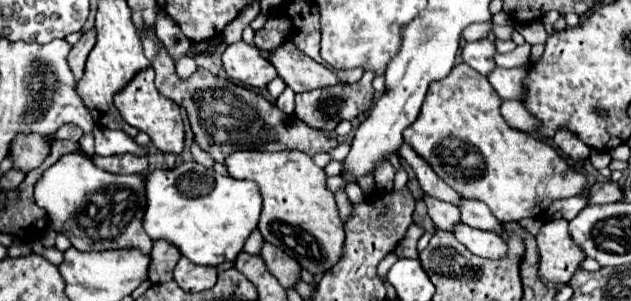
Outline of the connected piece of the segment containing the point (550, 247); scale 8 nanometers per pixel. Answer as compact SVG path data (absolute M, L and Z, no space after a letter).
M552 219L542 225L536 235L540 261L538 275L550 283L568 283L580 261L586 257L578 245L574 245L568 233L568 219Z

